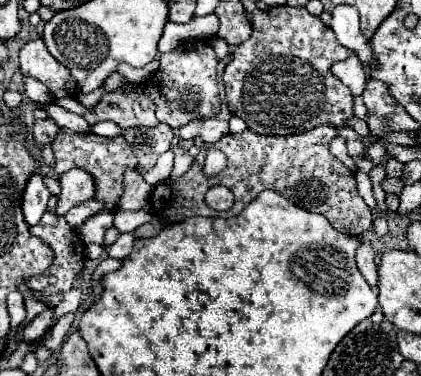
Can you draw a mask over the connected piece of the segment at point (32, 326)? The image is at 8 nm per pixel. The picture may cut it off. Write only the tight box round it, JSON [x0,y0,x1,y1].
[24,305,54,341]

